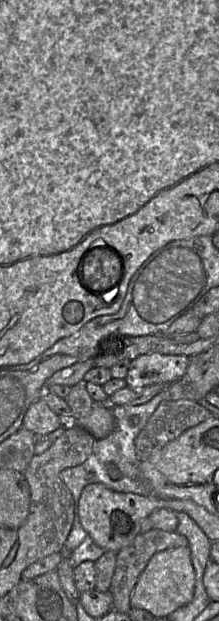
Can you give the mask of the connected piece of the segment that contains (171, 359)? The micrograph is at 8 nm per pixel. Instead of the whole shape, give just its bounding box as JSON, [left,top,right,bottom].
[125,354,189,389]

